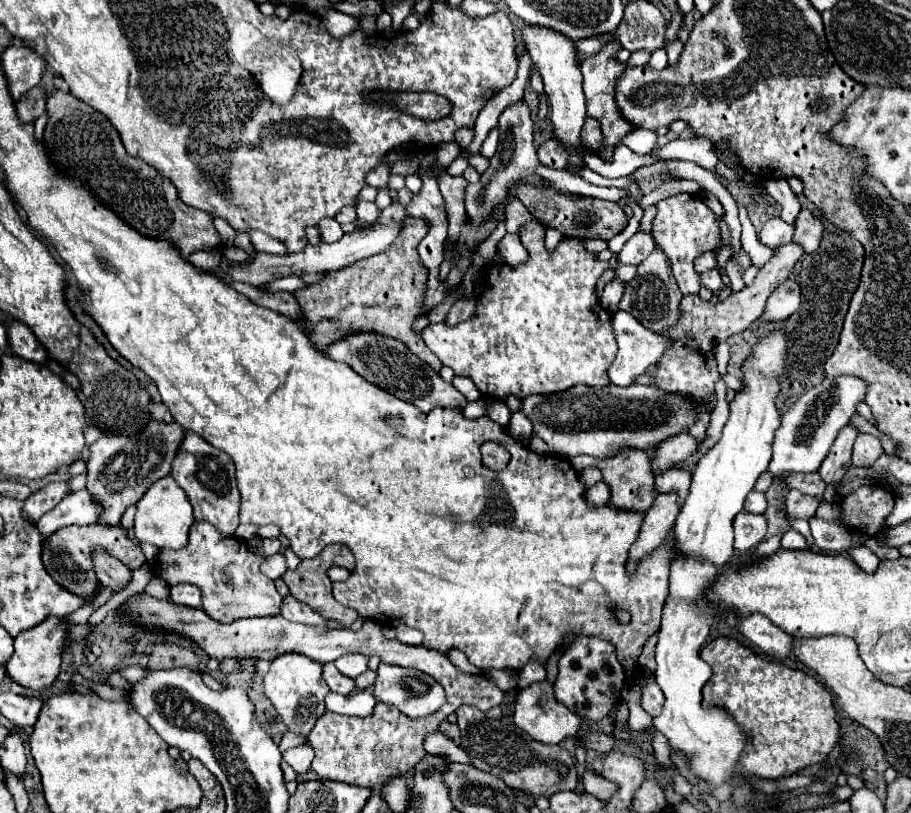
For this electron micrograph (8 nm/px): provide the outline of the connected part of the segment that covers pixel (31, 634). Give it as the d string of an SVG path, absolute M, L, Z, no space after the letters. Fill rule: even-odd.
M49 617L35 629L23 631L21 635L15 637L15 653L5 665L5 673L9 679L13 679L17 685L33 691L41 691L51 687L51 683L59 675L59 663L61 663L61 649L65 645L65 633L67 625L63 625L61 619Z

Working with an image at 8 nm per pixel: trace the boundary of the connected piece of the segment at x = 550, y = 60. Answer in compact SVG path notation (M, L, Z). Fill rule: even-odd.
M525 25L521 29L521 43L527 49L539 75L543 77L545 93L547 93L549 105L551 105L549 119L553 121L555 139L559 139L571 153L567 167L583 165L581 157L577 153L577 147L581 145L579 131L585 123L585 97L583 97L583 89L581 89L583 77L581 77L581 69L579 69L579 61L577 61L575 43L569 37L565 37L563 33L555 33L555 29L545 29L539 25Z

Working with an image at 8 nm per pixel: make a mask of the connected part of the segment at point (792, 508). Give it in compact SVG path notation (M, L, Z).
M789 491L787 493L787 523L801 519L801 517L809 519L811 515L815 515L817 507L819 507L817 499L803 495L799 491Z

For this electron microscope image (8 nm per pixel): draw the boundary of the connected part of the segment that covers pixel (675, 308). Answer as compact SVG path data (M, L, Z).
M655 249L639 267L637 267L637 275L635 279L631 279L627 283L627 291L619 303L621 311L631 313L641 325L645 325L647 329L661 333L667 327L673 327L679 319L679 303L683 299L683 293L679 291L679 285L675 285L675 279L671 277L671 265L667 261L667 257Z

